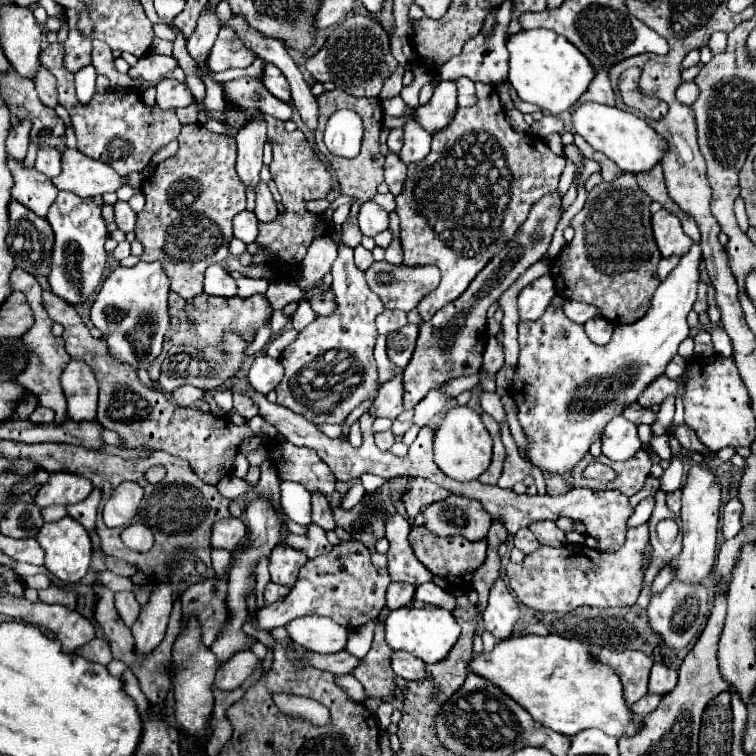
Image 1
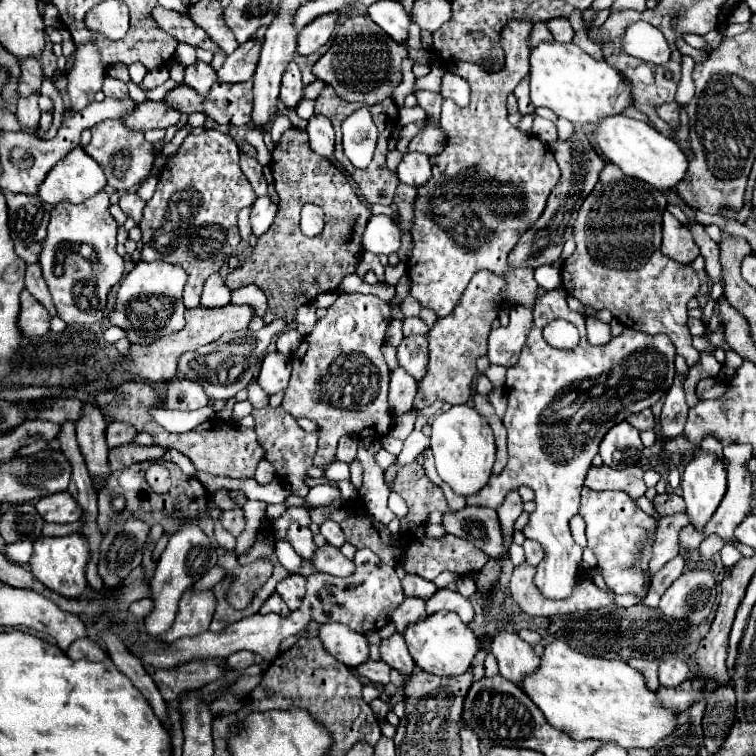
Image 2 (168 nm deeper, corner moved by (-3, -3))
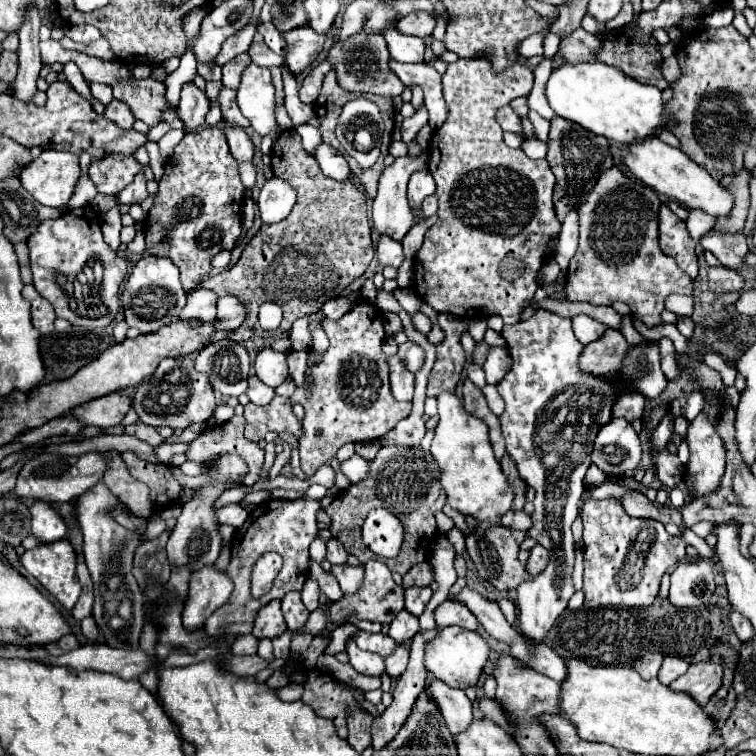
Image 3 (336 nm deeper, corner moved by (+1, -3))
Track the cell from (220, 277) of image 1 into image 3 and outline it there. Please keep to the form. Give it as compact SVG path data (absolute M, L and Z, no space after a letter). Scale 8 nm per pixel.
M195 289L187 295L187 305L181 311L181 319L213 321L217 317L217 295L211 289Z

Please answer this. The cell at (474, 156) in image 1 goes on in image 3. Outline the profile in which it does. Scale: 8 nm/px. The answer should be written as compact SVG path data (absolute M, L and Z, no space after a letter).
M459 59L451 65L447 65L447 71L443 73L443 97L445 97L445 103L447 103L447 121L433 133L431 141L429 141L429 171L437 183L437 199L439 199L439 219L437 223L425 233L425 239L423 239L423 245L421 249L417 251L415 259L413 259L413 271L415 271L415 277L413 277L413 287L417 291L417 295L427 303L431 305L437 313L449 313L449 315L457 315L457 317L465 317L465 319L485 319L489 315L499 315L503 317L505 323L517 323L521 321L521 313L525 309L525 303L533 299L533 293L537 289L537 283L535 283L535 277L537 277L537 271L539 267L543 265L543 255L545 255L545 247L547 247L547 241L551 235L555 235L557 231L561 231L561 223L557 221L557 217L553 217L553 201L551 201L551 195L553 195L553 187L555 187L555 177L549 169L549 163L545 159L529 159L525 155L525 151L519 147L519 149L511 149L505 145L503 141L503 129L497 125L495 121L495 113L499 107L507 105L511 99L515 97L523 97L523 95L529 95L533 87L533 71L527 69L527 67L521 67L519 63L513 65L513 69L507 69L505 73L489 73L489 63L487 61L481 61L481 59Z

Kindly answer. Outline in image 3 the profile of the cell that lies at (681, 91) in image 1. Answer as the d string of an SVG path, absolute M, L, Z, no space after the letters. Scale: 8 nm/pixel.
M671 55L671 57L665 59L665 63L663 63L663 77L669 83L675 83L681 77L681 67L679 67L679 61L677 61L675 55Z

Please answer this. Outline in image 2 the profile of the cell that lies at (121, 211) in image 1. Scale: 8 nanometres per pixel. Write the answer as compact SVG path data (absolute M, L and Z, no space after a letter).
M127 193L127 195L123 195L123 197L121 197L119 207L123 209L123 213L125 213L125 215L133 217L133 221L135 221L135 223L139 223L139 221L141 221L141 217L143 217L145 201L143 201L137 193Z

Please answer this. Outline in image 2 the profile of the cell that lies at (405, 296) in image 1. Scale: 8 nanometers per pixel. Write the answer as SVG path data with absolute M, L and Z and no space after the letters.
M409 295L409 297L401 303L401 309L403 309L405 317L417 317L419 311L421 311L421 305L419 305L419 303Z

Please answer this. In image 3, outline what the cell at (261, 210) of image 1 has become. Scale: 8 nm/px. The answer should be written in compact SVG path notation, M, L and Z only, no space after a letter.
M227 127L225 135L227 135L231 153L233 153L233 157L235 157L237 163L247 163L247 161L253 159L253 143L251 143L249 135L243 129L239 129L239 127Z

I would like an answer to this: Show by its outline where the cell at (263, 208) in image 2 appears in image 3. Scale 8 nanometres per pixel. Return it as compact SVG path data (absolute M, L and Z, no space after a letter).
M273 177L263 185L257 205L259 205L261 223L265 223L265 225L279 223L289 215L291 207L295 205L293 187L287 185L285 181Z

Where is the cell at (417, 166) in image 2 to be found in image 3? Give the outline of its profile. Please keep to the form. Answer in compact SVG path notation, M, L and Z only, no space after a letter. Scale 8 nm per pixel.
M427 169L415 171L407 185L407 199L409 199L411 209L417 209L417 205L421 205L421 201L433 193L435 193L435 181L431 173Z

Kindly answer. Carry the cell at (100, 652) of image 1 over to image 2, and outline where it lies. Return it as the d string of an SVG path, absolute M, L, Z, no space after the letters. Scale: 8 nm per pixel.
M91 639L73 641L73 645L69 645L65 655L69 659L89 659L89 661L105 661L105 659L109 659L109 657L105 657L105 651Z

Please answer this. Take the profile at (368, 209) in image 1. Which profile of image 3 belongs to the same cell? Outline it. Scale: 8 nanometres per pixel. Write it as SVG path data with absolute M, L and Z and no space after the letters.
M379 235L379 241L377 241L377 259L383 263L383 265L393 265L393 267L399 267L403 263L403 249L401 249L401 243L387 237L387 235Z

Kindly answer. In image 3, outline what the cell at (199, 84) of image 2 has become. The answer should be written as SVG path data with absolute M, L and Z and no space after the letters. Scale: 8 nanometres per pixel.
M193 81L185 83L181 89L179 99L179 119L183 121L183 127L195 129L205 121L205 115L211 107L211 101L203 89L199 89Z

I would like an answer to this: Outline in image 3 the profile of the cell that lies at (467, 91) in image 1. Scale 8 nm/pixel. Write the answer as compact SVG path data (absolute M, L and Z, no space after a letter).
M389 61L389 67L405 85L419 85L425 93L425 107L429 111L429 125L439 128L447 119L447 109L443 101L443 83L441 73L437 73L427 63L397 63Z

